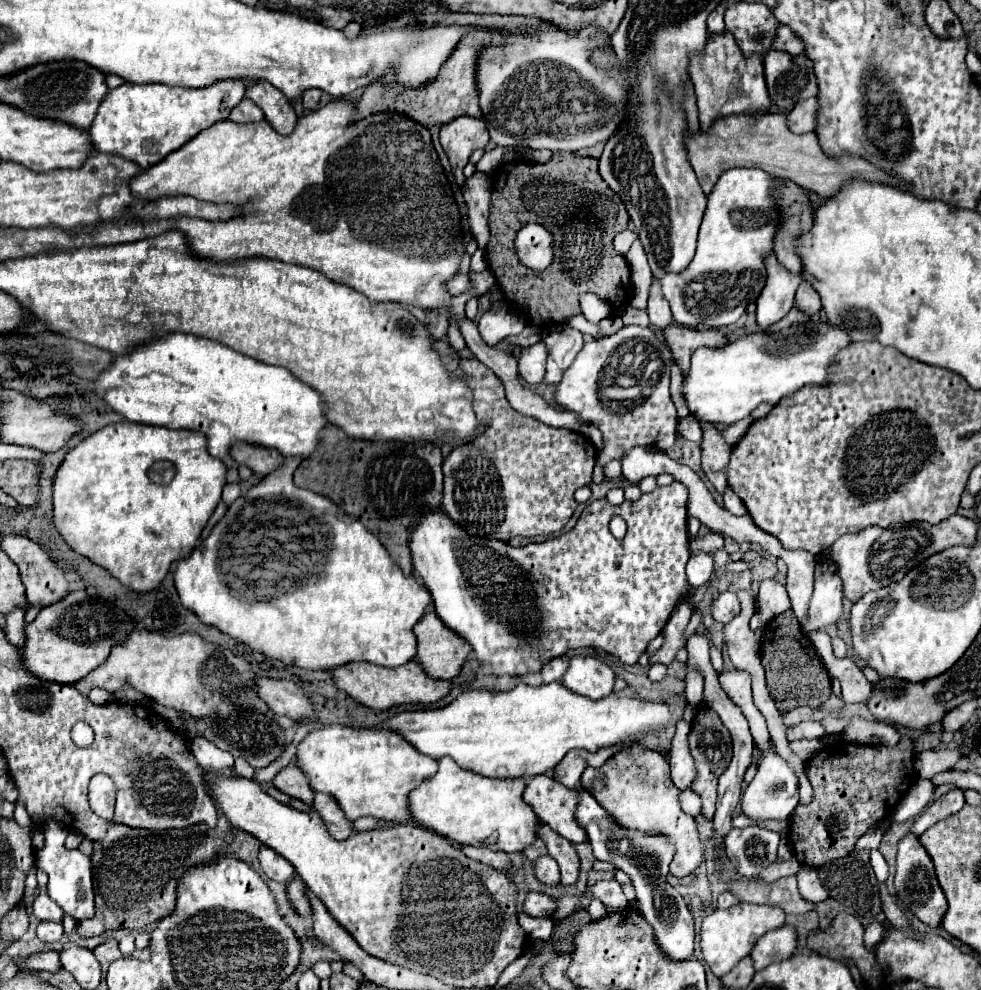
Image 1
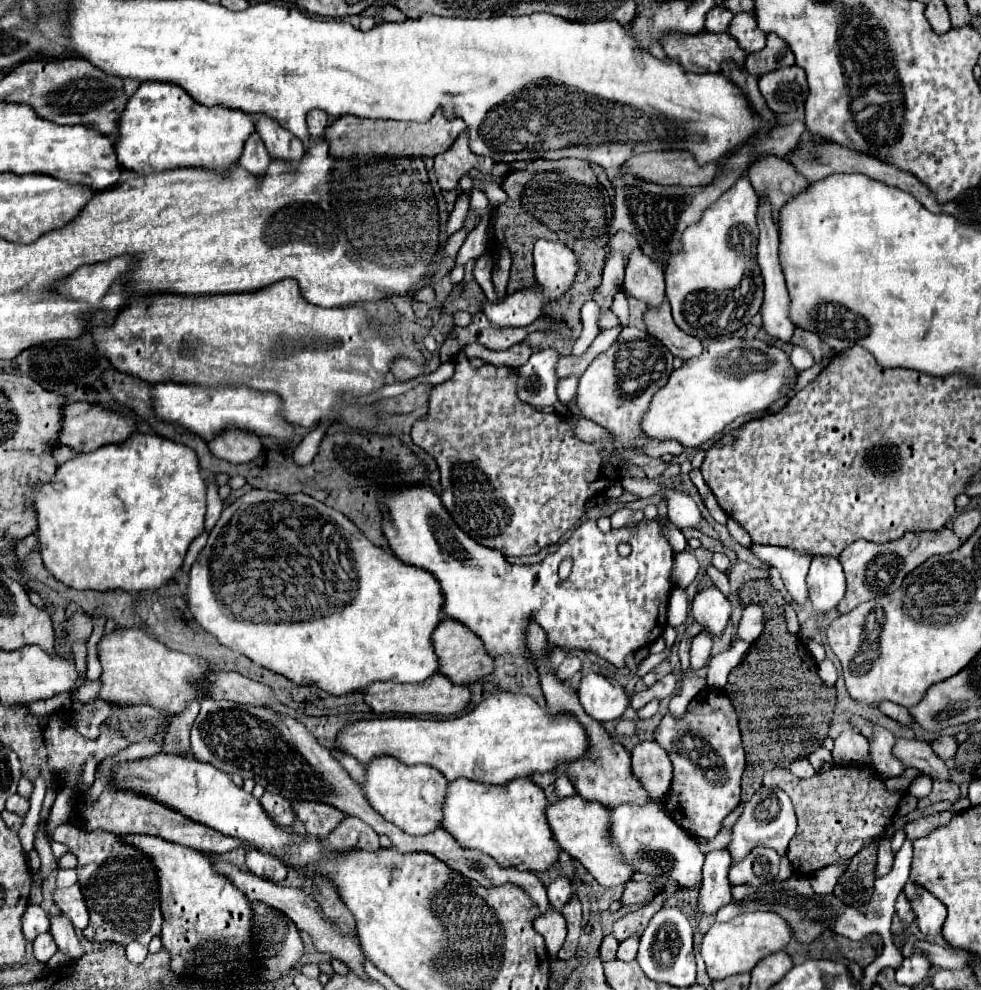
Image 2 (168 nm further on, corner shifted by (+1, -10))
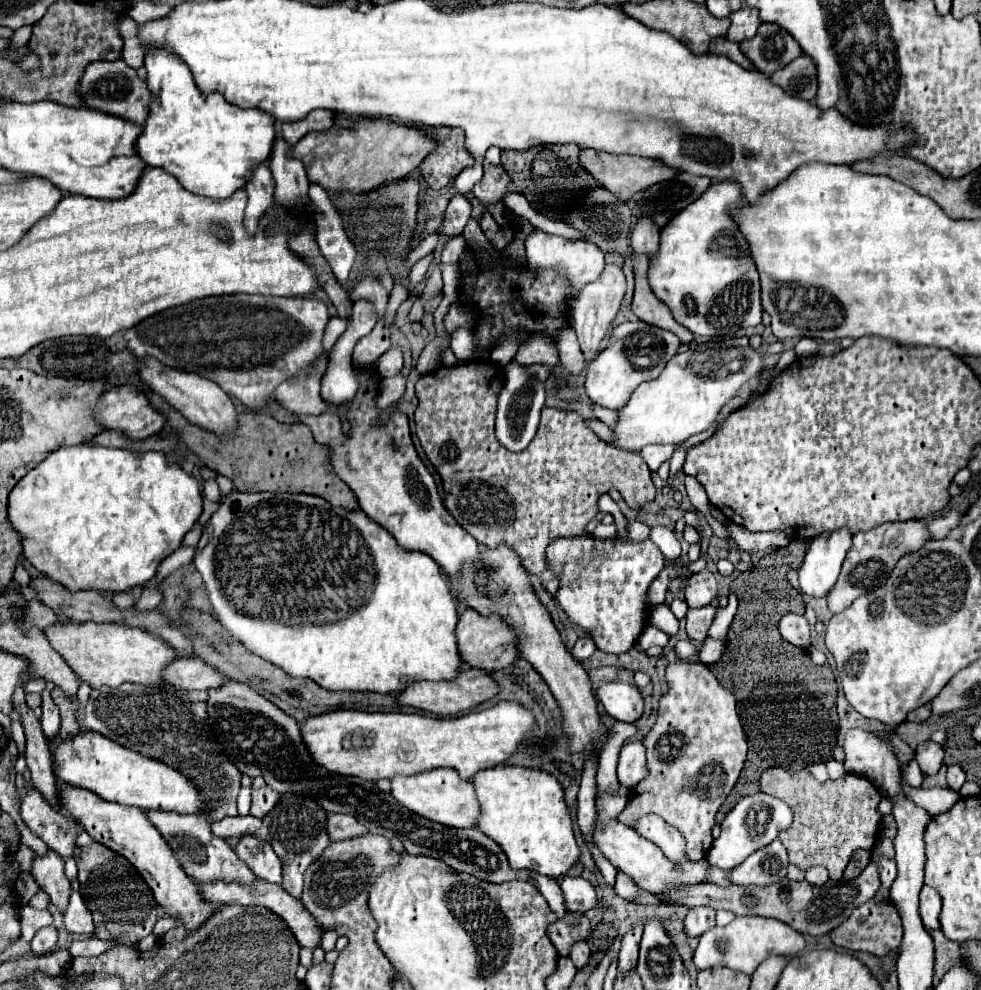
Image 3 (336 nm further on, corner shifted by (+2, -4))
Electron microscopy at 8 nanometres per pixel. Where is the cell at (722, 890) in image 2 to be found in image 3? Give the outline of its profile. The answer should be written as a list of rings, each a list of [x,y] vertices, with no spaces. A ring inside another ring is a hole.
[[[698,906],[688,910],[686,920],[684,920],[684,930],[688,936],[700,936],[706,930],[710,930],[714,926],[714,916],[716,910],[708,908],[708,906]]]

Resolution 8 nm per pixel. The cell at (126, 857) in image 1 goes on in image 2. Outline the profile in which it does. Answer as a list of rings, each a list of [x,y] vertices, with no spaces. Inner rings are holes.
[[[59,824],[51,832],[51,840],[67,844],[79,860],[79,886],[91,916],[89,926],[83,930],[87,940],[115,942],[123,946],[129,942],[141,942],[143,946],[149,946],[151,938],[159,936],[163,916],[159,908],[157,874],[139,850],[127,846],[117,834],[103,830],[75,830],[71,824]]]

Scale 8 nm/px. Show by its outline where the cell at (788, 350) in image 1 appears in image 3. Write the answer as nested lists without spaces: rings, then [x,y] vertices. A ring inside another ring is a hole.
[[[712,338],[706,342],[694,342],[694,346],[690,346],[684,354],[674,356],[658,378],[644,382],[636,388],[630,402],[618,412],[620,422],[614,428],[616,444],[622,450],[638,452],[642,446],[648,444],[680,444],[690,436],[708,430],[716,422],[720,410],[730,400],[736,398],[736,392],[746,382],[758,378],[762,370],[764,370],[764,356],[758,350],[754,350],[744,338]]]

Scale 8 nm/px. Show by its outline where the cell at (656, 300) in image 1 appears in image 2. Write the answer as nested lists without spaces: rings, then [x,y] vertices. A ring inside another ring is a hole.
[[[633,248],[629,252],[629,262],[625,268],[623,290],[643,300],[647,306],[659,306],[665,296],[663,266],[647,258],[641,248]]]

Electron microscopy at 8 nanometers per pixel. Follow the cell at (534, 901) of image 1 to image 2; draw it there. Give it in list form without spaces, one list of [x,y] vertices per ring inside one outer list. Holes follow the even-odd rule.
[[[549,910],[543,916],[539,916],[533,922],[533,926],[545,938],[545,946],[547,946],[549,956],[555,958],[557,952],[559,952],[559,948],[565,942],[565,934],[567,934],[567,926],[565,926],[563,914],[555,912],[555,910]]]

